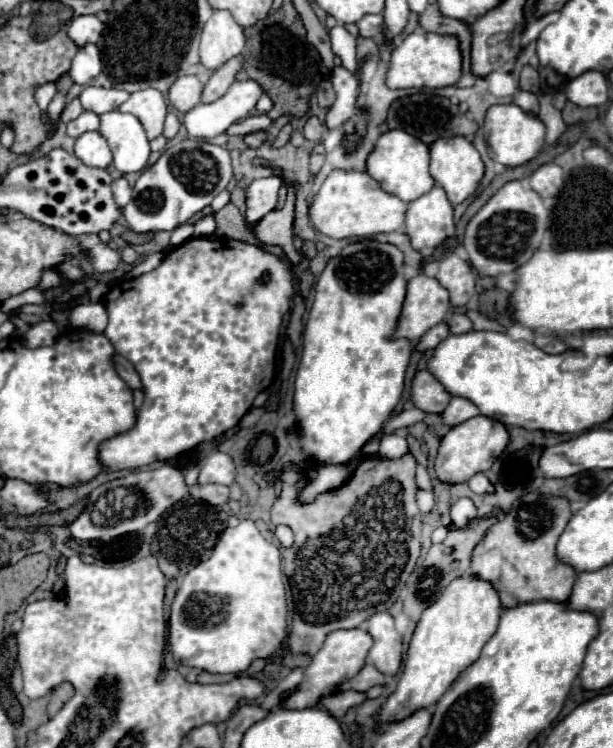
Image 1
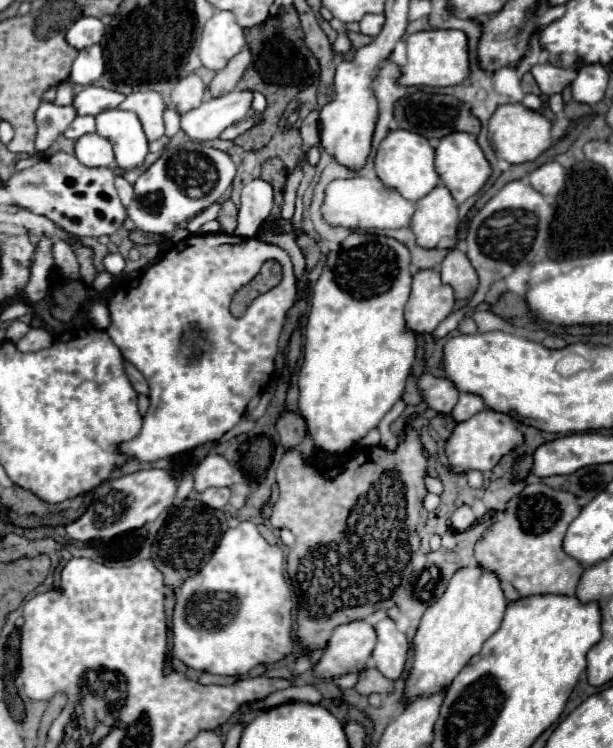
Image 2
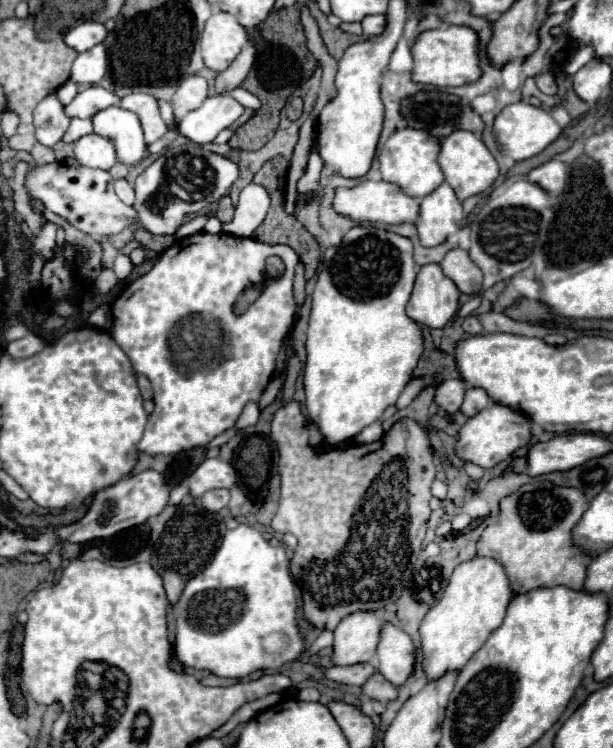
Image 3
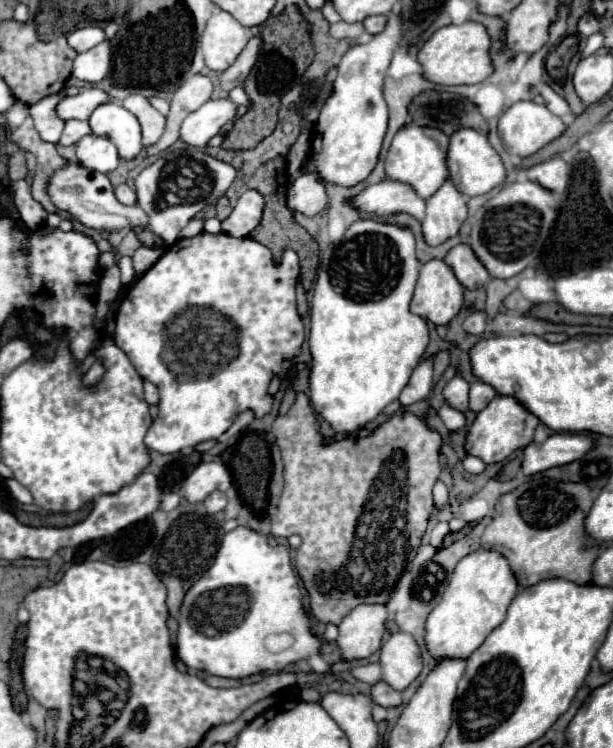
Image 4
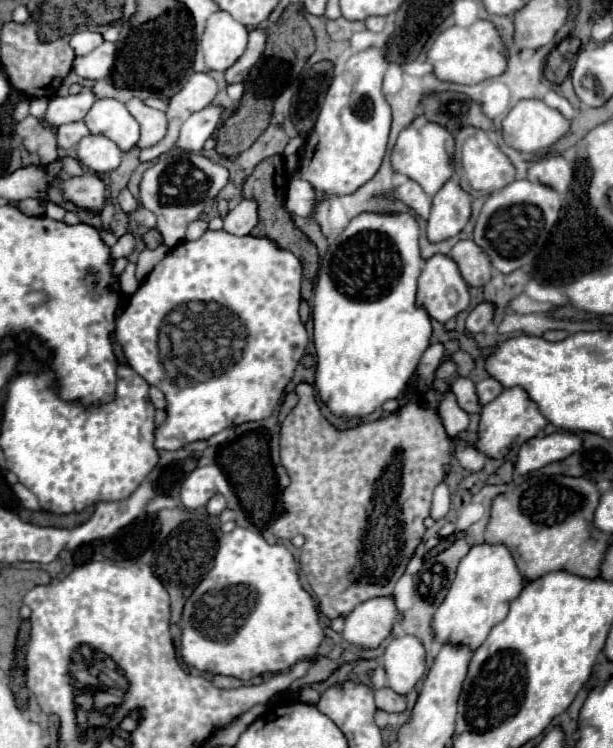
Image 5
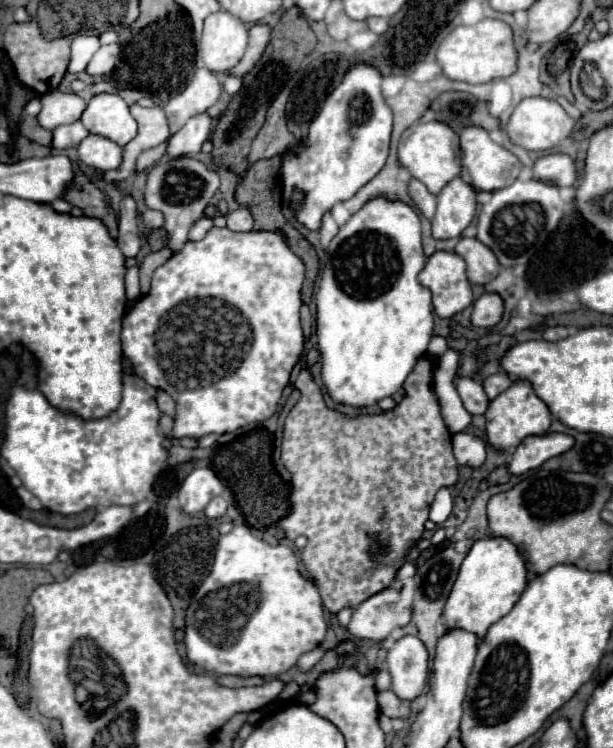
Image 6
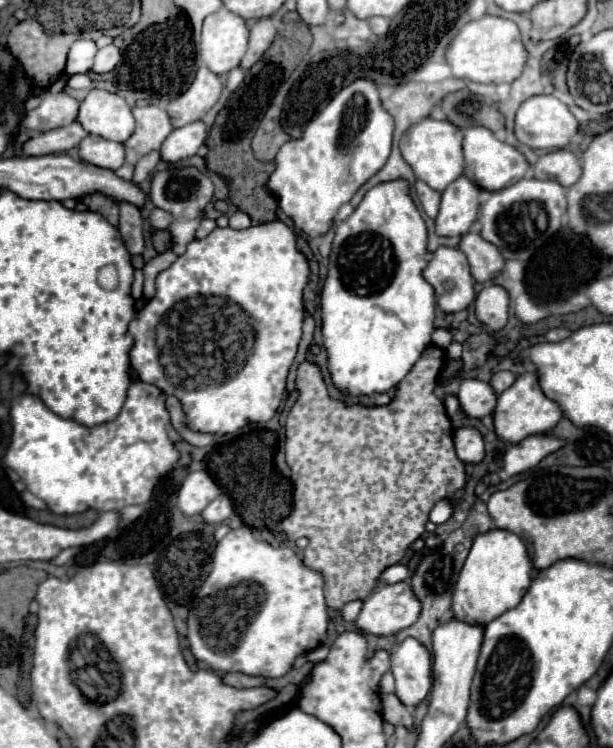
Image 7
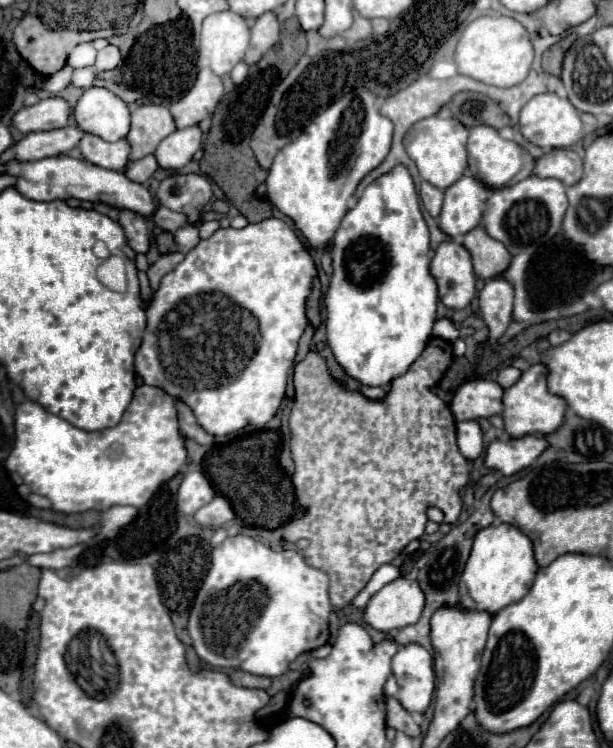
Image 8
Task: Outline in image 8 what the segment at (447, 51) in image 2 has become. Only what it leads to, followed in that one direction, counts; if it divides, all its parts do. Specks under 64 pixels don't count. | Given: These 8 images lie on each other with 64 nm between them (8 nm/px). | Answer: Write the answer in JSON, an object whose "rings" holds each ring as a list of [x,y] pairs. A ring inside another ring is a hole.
{"rings":[[[482,16],[470,22],[454,54],[458,72],[490,86],[520,84],[528,76],[532,60],[534,60],[534,48],[528,30],[510,16]]]}

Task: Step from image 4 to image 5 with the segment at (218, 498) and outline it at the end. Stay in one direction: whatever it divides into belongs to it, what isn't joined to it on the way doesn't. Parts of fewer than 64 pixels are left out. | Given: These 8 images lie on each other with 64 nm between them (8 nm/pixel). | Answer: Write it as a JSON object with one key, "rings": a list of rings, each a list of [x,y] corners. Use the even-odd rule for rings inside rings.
{"rings":[[[212,496],[210,502],[206,504],[206,512],[208,512],[210,516],[220,516],[224,510],[226,510],[226,500],[224,500],[224,496]]]}

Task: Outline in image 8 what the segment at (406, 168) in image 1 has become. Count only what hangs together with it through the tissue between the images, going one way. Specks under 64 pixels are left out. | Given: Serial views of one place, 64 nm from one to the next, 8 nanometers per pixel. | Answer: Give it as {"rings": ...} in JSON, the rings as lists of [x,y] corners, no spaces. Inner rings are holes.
{"rings":[[[430,116],[414,124],[414,128],[410,128],[410,132],[404,138],[404,148],[408,156],[416,162],[420,176],[436,188],[446,190],[450,184],[460,180],[464,176],[464,170],[468,168],[468,136],[470,130],[460,120]]]}

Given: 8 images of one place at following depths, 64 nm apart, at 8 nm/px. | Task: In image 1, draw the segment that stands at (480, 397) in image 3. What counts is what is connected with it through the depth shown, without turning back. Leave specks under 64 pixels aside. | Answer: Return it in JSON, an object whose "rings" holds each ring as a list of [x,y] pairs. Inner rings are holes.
{"rings":[[[456,396],[456,398],[450,400],[450,404],[448,404],[446,412],[442,414],[442,418],[444,418],[446,424],[456,426],[456,424],[466,422],[468,418],[478,416],[478,414],[480,414],[480,410],[478,410],[478,406],[476,406],[474,402],[470,402],[468,398],[460,398],[460,396]]]}

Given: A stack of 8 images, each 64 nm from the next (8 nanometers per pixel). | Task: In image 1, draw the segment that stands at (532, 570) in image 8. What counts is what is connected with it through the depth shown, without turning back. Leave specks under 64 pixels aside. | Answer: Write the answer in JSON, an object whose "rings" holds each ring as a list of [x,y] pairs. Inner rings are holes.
{"rings":[[[474,574],[452,580],[442,596],[422,612],[408,648],[408,660],[400,676],[396,692],[380,710],[380,722],[388,718],[406,718],[418,708],[434,706],[446,688],[466,670],[478,656],[486,640],[498,630],[502,602],[496,588]]]}

